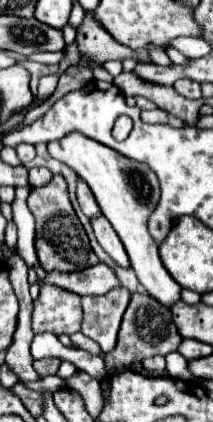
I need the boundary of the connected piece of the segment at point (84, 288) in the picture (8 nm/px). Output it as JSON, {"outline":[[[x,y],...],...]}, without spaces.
{"outline":[[[97,263],[85,271],[47,273],[37,283],[39,285],[57,285],[57,287],[67,289],[77,295],[99,295],[99,293],[107,293],[119,285],[115,273],[103,263]]]}

